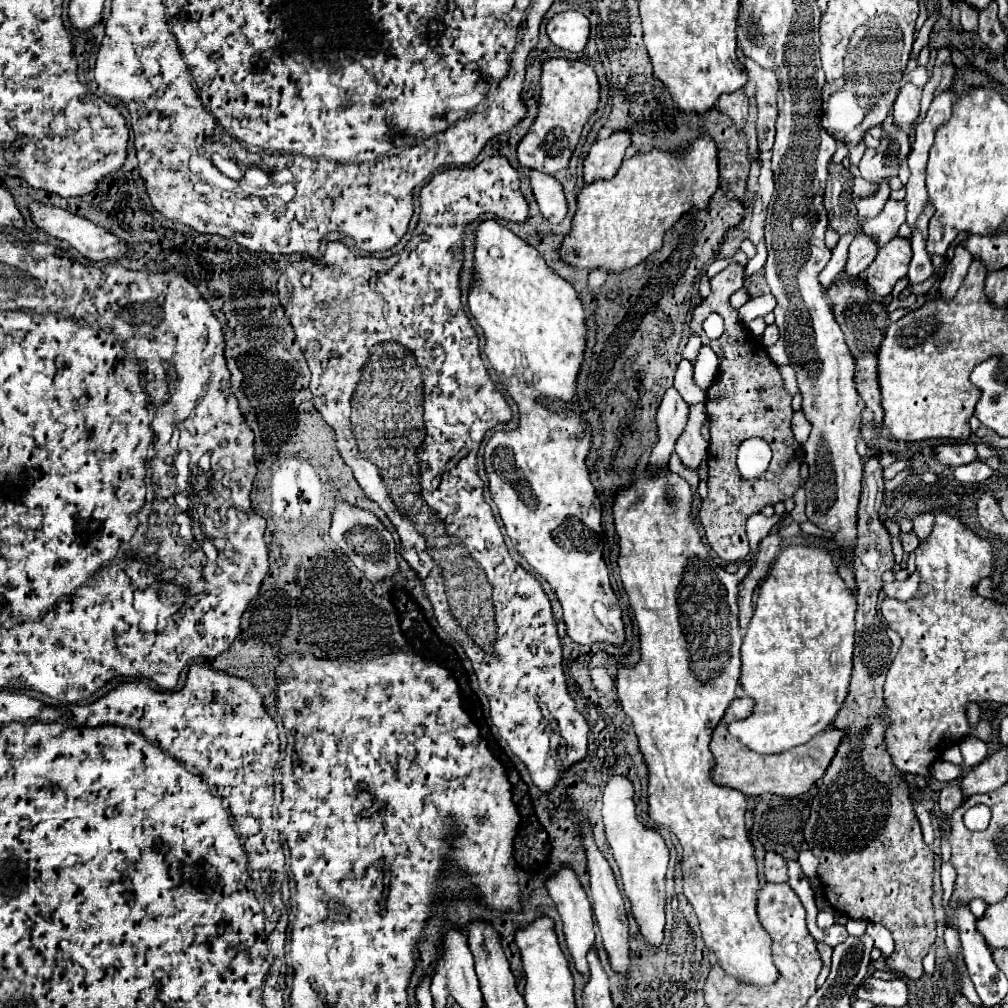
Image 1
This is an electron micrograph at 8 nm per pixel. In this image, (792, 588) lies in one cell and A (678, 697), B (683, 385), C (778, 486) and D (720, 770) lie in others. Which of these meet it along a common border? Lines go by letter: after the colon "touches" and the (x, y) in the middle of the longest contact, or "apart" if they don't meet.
A: touches (740, 657)
B: apart
C: apart
D: touches (766, 753)

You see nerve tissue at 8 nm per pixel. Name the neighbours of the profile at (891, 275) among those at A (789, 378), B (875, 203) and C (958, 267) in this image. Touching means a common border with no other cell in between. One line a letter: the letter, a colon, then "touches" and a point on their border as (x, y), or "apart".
A: apart
B: apart
C: apart

